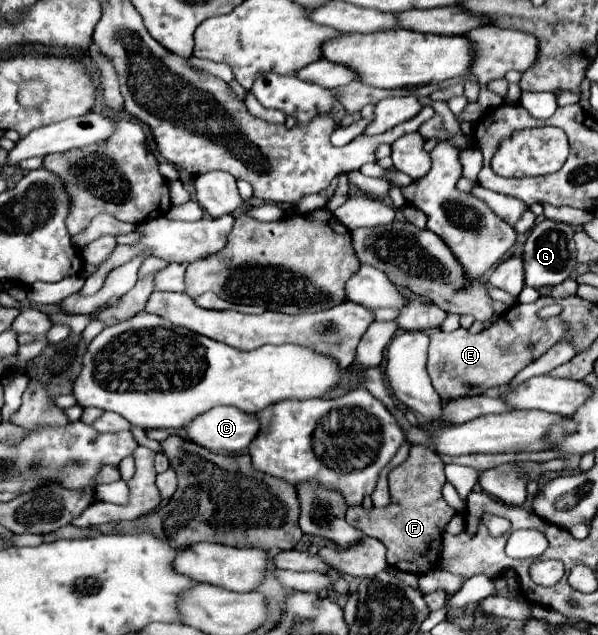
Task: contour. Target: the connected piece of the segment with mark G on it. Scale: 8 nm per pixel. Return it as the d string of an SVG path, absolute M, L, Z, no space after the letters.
M541 220L537 222L523 248L523 262L525 262L525 284L531 288L539 286L557 286L571 278L575 266L577 266L577 248L573 240L573 228L563 222L555 220Z

